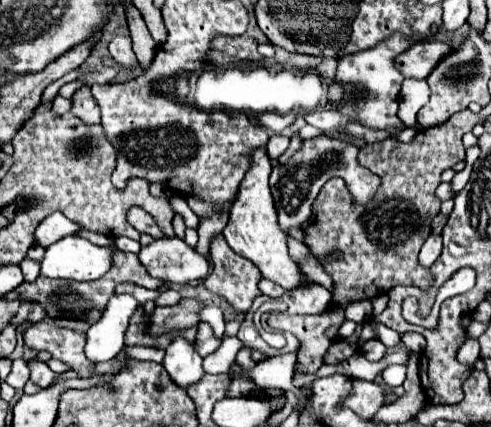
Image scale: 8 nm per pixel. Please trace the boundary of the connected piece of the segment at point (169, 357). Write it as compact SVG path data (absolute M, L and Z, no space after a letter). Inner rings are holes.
M175 338L165 350L163 368L177 386L189 388L197 384L197 380L201 380L205 374L201 362L203 358L193 350L193 346L187 340Z

